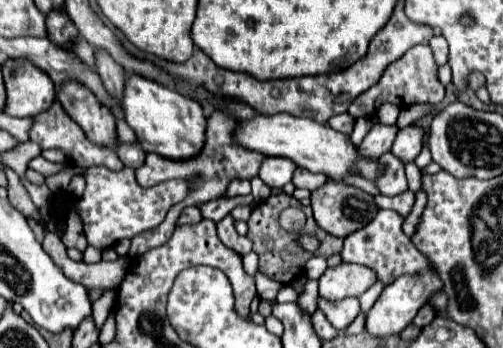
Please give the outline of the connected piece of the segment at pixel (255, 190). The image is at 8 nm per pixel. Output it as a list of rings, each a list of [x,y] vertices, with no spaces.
[[[254,177],[252,179],[252,197],[254,197],[254,201],[262,203],[262,201],[268,199],[268,195],[270,195],[270,189],[258,177]]]

